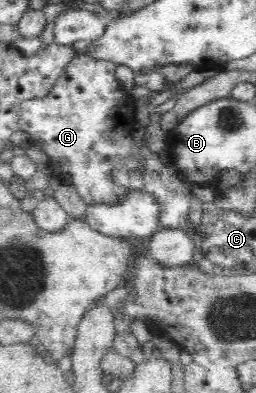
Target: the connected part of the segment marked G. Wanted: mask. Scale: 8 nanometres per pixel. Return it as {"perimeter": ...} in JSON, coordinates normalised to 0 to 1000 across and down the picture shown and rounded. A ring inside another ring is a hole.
{"perimeter":[[[301,132],[188,242],[82,262],[78,331],[109,336],[117,361],[184,392],[207,443],[285,471],[340,522],[492,506],[508,486],[438,463],[438,433],[539,435],[563,415],[516,351],[535,316],[527,254],[445,193],[457,165]]]}

